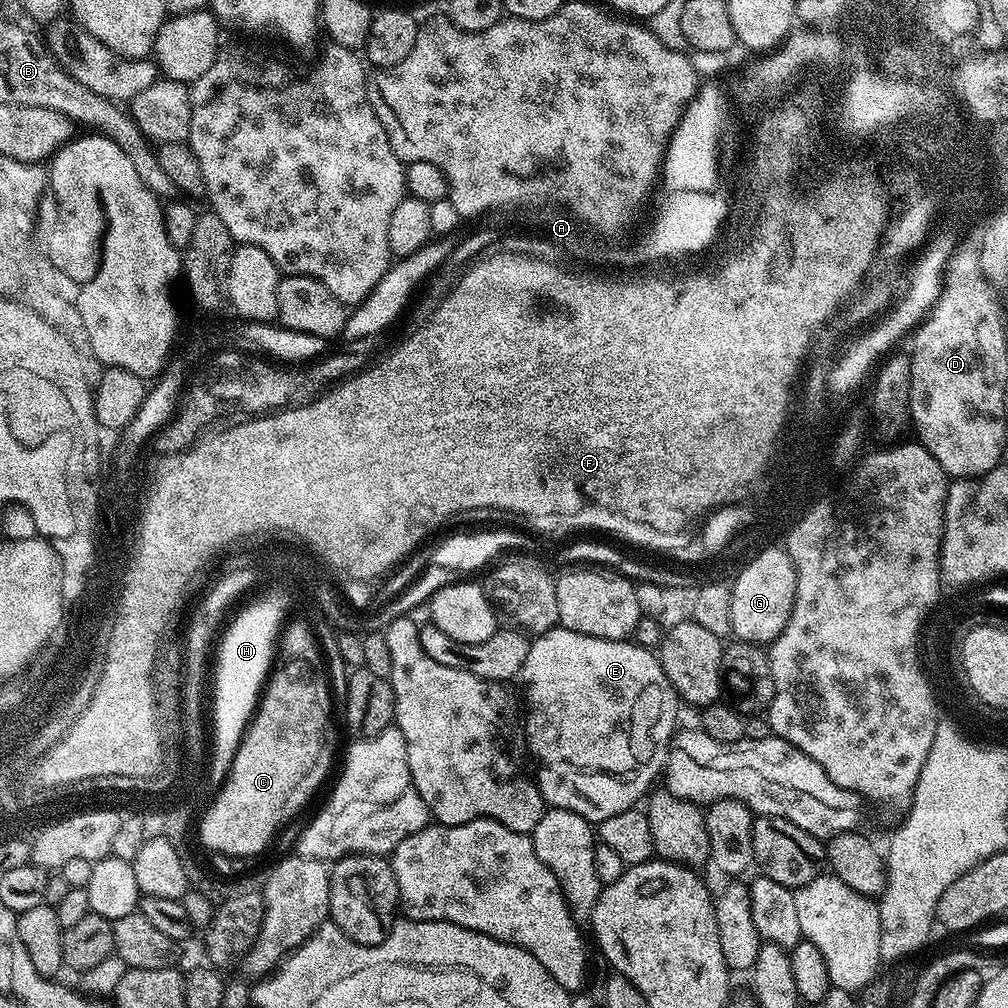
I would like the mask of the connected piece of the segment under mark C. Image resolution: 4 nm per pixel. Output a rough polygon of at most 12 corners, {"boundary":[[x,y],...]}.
{"boundary":[[273,667],[203,809],[209,853],[253,858],[307,802],[334,700]]}

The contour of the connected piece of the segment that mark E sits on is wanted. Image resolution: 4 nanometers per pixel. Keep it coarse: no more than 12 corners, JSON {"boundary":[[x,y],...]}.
{"boundary":[[528,645],[545,805],[593,825],[665,771],[682,701],[655,651]]}

